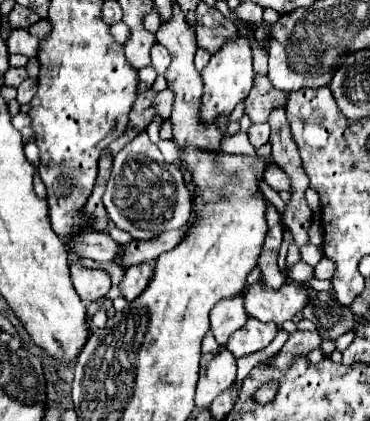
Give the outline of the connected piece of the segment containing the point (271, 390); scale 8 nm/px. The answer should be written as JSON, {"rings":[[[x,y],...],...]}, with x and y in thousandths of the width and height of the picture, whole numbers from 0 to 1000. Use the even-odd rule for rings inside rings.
{"rings":[[[730,905],[716,910],[692,931],[692,948],[697,948],[703,957],[719,957],[719,952],[730,952],[730,948],[741,943],[741,933],[746,933],[746,910],[741,910],[741,905]]]}

